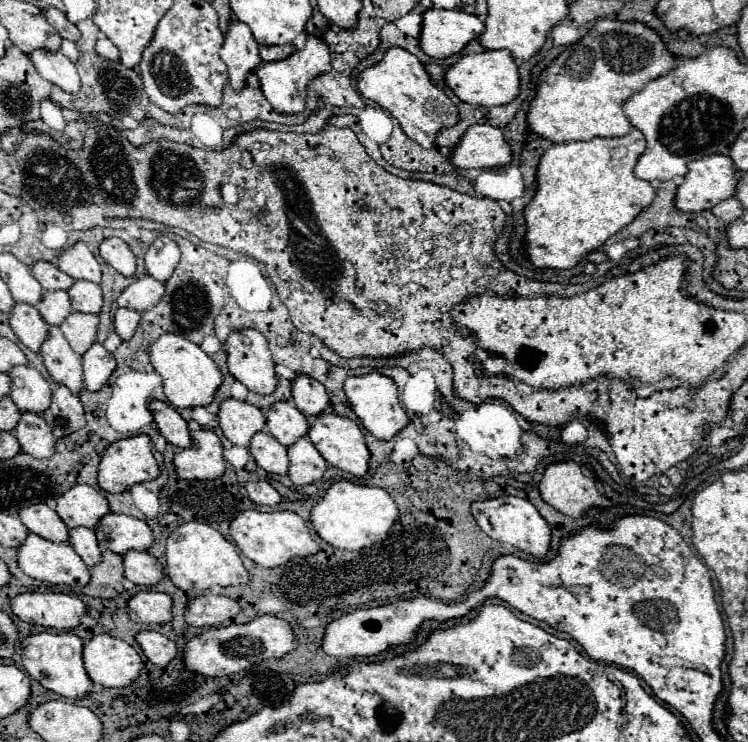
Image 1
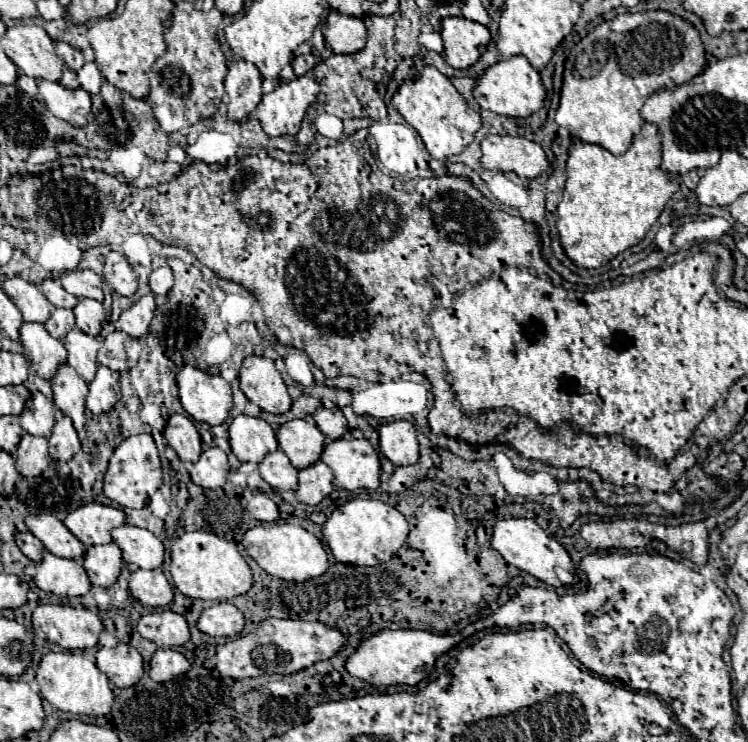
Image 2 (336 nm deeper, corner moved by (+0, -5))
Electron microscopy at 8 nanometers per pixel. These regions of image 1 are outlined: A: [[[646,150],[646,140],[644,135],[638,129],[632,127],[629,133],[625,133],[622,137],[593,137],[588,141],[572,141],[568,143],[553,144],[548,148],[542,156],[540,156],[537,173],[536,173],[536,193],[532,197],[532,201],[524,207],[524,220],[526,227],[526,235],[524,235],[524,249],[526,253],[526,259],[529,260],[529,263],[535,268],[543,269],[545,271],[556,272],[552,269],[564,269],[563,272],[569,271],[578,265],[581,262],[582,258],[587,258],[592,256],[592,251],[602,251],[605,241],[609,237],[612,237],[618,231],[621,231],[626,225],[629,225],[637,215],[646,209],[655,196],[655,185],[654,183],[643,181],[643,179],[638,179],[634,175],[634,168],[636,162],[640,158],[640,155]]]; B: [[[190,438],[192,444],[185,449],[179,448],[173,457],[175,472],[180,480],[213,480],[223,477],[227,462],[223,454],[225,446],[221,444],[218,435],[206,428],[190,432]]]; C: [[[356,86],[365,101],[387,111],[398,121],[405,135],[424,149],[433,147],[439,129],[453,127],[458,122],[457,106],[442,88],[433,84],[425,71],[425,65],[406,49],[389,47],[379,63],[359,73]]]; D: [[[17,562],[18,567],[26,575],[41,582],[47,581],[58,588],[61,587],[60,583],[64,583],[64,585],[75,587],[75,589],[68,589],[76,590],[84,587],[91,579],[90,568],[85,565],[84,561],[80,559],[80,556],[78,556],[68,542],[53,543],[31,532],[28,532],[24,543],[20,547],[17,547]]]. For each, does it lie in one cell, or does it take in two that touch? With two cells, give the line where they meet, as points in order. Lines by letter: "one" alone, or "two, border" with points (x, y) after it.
A: one
B: one
C: one
D: one

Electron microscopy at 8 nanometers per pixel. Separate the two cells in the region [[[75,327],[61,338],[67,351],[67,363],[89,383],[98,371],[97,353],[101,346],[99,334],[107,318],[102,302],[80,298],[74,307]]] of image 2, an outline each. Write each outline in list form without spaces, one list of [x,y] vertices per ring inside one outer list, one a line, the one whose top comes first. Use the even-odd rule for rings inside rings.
[[[80,298],[74,307],[75,327],[92,337],[99,337],[102,323],[107,318],[102,302],[92,298]]]
[[[74,327],[61,341],[67,351],[68,365],[72,366],[86,383],[91,382],[98,371],[97,353],[101,338],[92,337],[91,334]]]

